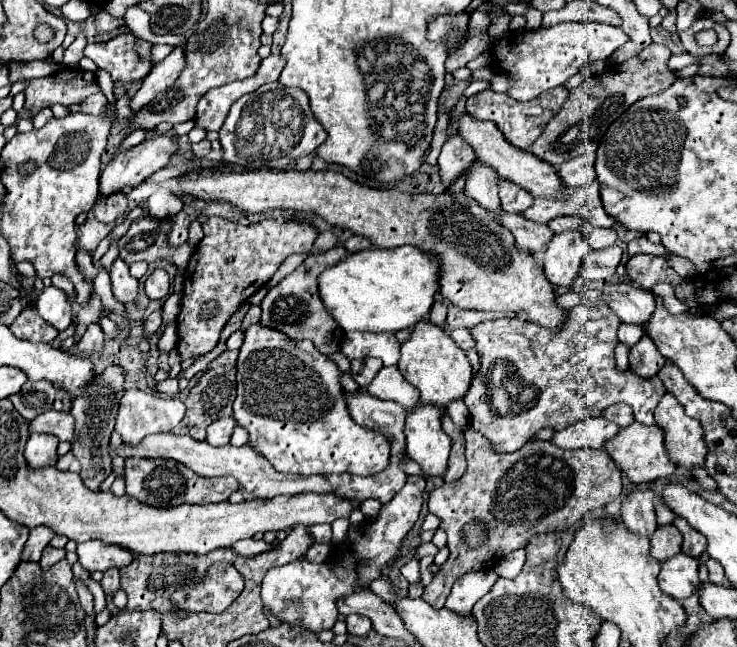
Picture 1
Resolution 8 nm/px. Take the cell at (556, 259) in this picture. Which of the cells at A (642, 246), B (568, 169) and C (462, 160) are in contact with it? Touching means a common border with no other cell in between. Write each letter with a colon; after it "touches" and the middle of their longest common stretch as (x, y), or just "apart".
A: apart
B: apart
C: apart

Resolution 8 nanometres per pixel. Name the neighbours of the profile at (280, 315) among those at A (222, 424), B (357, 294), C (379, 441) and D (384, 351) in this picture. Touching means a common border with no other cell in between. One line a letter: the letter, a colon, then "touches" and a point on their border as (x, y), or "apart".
A: apart
B: touches (321, 299)
C: touches (293, 339)
D: touches (341, 342)

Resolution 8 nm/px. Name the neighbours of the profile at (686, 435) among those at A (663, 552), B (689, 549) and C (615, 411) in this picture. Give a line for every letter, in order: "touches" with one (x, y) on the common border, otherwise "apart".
A: apart
B: apart
C: apart

